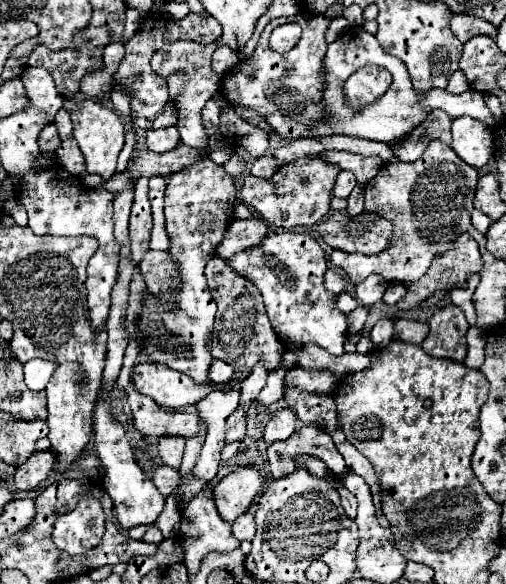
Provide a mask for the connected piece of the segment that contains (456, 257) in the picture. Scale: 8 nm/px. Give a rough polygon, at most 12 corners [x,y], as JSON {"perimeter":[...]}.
{"perimeter":[[469,233],[437,255],[427,273],[405,283],[399,311],[417,309],[433,291],[465,283],[481,271]]}

